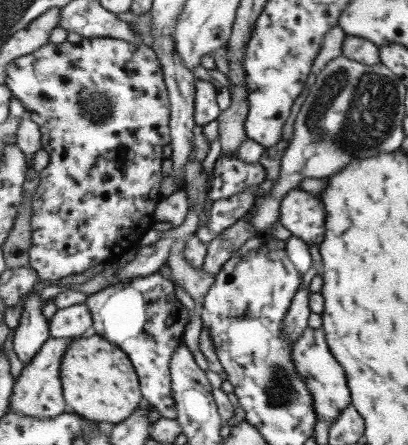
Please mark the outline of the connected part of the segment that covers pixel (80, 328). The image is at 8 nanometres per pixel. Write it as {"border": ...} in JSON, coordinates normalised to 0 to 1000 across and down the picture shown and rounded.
{"border":[[[208,681],[142,697],[120,724],[125,755],[132,762],[213,755],[228,746],[233,733],[228,706]]]}

